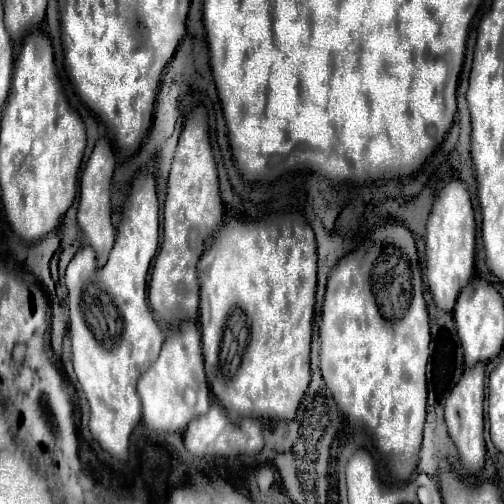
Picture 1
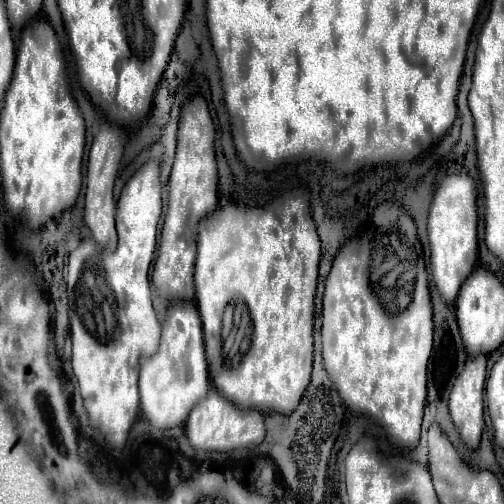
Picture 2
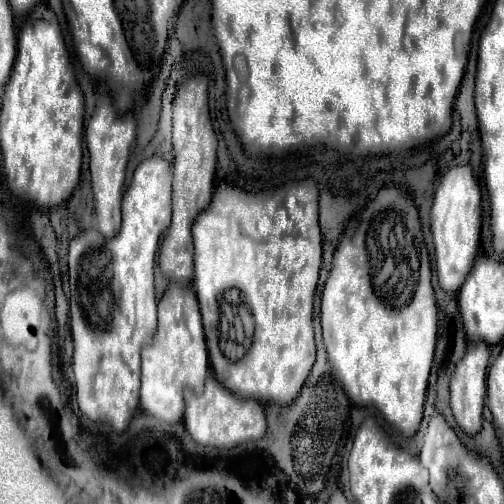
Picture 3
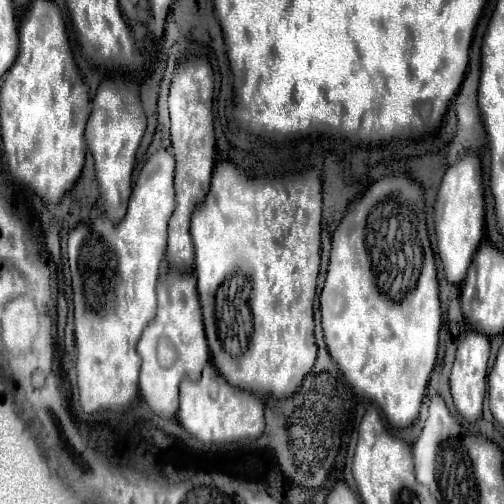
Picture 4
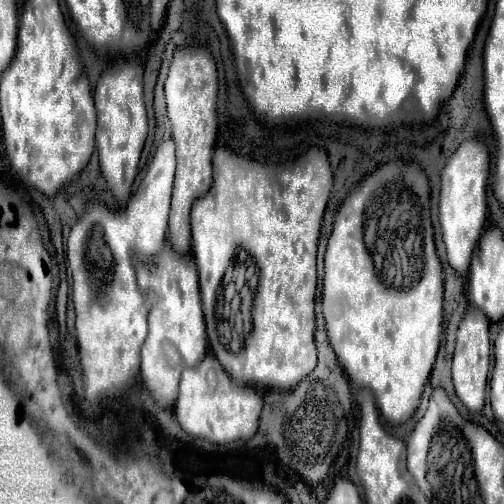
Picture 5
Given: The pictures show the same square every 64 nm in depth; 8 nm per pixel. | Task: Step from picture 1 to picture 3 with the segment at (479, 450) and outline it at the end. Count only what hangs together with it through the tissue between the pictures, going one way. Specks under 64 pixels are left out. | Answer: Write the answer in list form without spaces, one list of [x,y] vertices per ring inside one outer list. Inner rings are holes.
[[[484,340],[466,342],[466,352],[456,364],[450,382],[450,406],[458,426],[466,434],[476,434],[482,428],[482,408],[486,398],[486,366],[488,366],[488,344]]]

